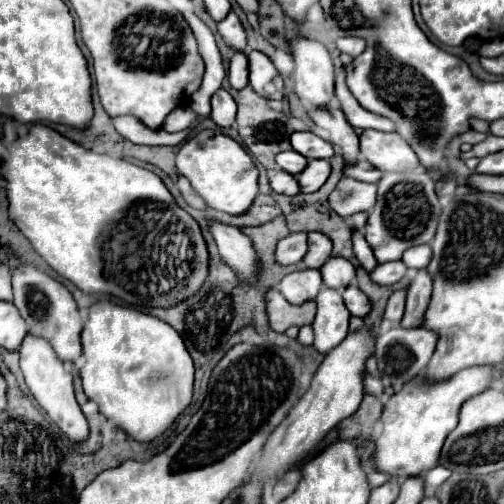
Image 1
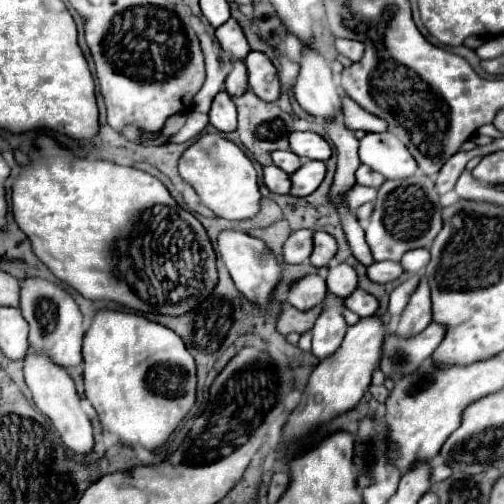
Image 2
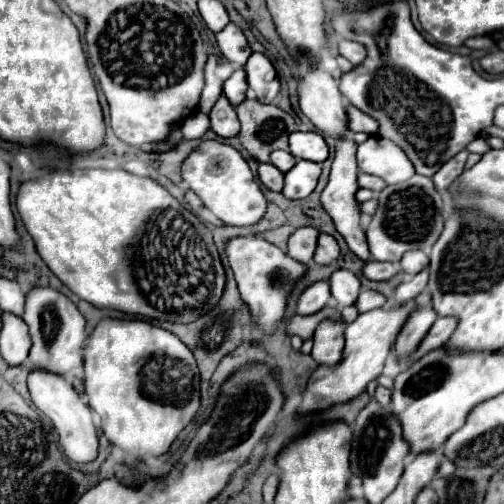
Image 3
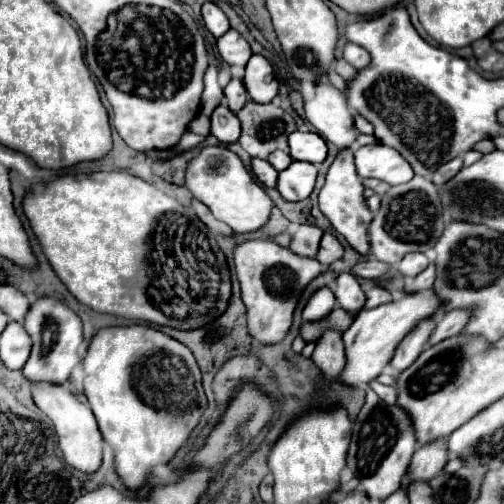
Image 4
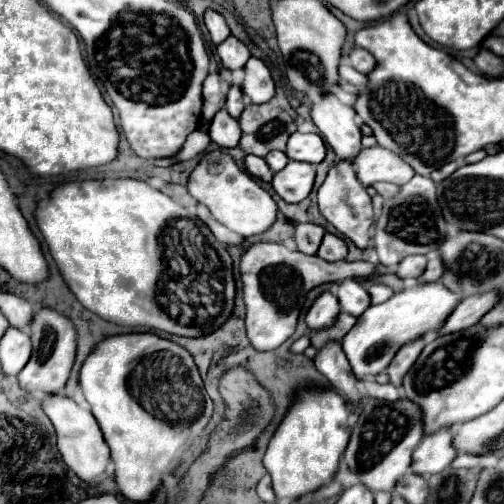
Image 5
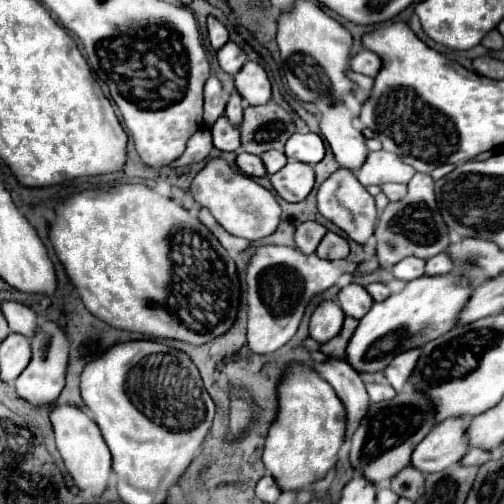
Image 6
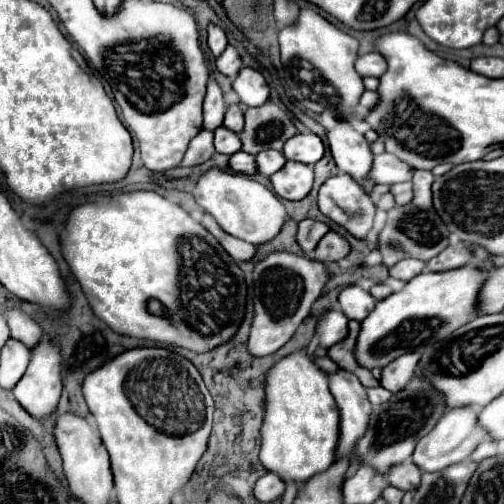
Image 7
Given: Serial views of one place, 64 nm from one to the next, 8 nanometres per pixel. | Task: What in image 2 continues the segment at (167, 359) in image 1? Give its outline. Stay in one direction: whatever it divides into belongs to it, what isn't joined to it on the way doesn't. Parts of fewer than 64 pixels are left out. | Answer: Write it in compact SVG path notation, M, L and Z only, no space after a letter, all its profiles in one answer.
M100 310L84 336L82 354L86 398L98 412L104 428L110 434L116 434L118 440L126 446L156 450L172 436L172 432L196 404L196 366L192 354L186 350L182 338L176 332L144 316Z

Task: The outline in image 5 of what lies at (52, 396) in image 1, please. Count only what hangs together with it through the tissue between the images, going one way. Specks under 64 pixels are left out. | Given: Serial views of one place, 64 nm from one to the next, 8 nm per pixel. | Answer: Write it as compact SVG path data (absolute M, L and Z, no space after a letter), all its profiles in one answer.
M62 394L56 396L46 396L42 398L42 408L46 412L46 416L52 420L54 428L56 428L56 436L58 436L58 452L64 460L64 464L86 484L96 482L98 476L102 476L106 472L108 460L110 460L110 448L102 438L102 432L92 416L90 410L80 408L76 402L68 400Z

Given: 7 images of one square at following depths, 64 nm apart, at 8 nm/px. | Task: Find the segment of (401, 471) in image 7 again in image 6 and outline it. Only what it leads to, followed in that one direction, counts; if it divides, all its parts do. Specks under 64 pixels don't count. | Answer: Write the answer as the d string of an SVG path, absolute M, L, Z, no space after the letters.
M412 466L404 468L404 472L398 472L390 480L390 488L398 496L406 496L410 500L418 500L420 494L424 492L424 474Z

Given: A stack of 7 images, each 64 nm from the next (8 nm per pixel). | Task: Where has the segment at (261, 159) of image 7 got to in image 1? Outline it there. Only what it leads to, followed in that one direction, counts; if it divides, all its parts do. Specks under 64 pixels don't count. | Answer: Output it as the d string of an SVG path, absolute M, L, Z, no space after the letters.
M290 150L290 152L280 152L276 156L276 164L278 164L278 168L282 168L282 170L286 170L290 174L298 174L298 172L302 172L306 168L308 160L304 156L300 156L298 152Z

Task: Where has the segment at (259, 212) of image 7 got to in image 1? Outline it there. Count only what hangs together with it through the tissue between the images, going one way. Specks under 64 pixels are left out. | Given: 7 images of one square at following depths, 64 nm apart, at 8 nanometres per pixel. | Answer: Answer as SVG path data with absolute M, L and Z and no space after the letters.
M202 130L184 142L176 156L176 168L190 180L202 200L218 212L232 216L246 214L258 196L258 170L252 158L236 140L224 136L220 130Z

